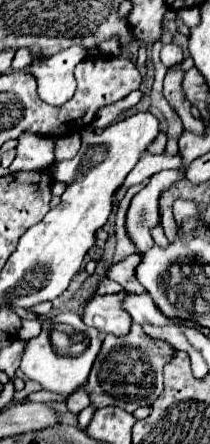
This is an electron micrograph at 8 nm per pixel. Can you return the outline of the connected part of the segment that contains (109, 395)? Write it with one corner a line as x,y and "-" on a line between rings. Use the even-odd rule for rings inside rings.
133,324
125,336
105,336
91,374
81,388
89,394
91,406
97,410
105,406
117,406
133,414
141,406
151,408
153,402
163,394
163,366
169,364
173,356
175,348
171,344
149,338
139,324
-
95,368
105,376
109,384
95,384

